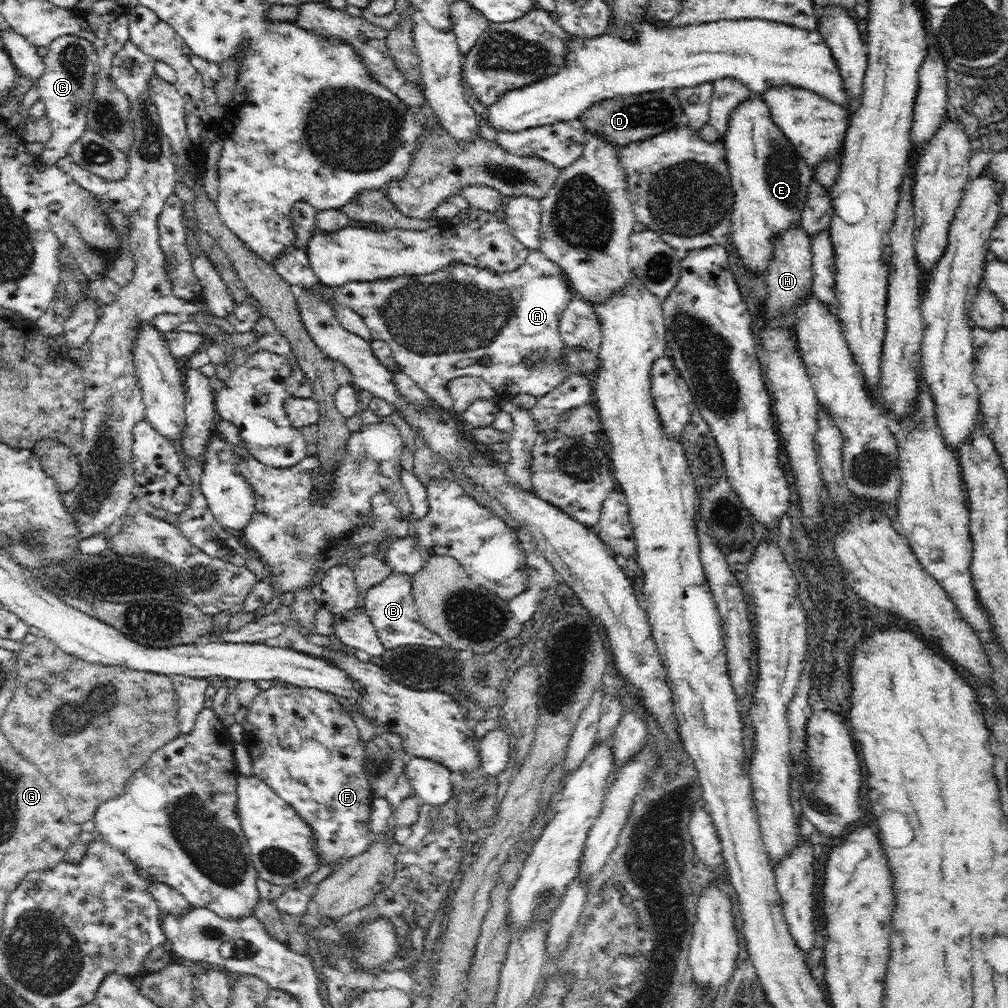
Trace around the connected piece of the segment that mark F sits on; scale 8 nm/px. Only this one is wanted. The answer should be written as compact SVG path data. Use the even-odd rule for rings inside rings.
M274 685L260 690L246 710L243 744L247 747L252 772L263 780L282 800L292 805L312 827L314 851L320 864L334 862L335 870L349 858L358 856L375 839L368 827L374 798L365 775L365 744L358 735L350 713L332 693L315 688Z

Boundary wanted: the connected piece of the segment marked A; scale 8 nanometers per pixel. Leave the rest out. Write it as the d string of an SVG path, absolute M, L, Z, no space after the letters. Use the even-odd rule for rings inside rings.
M538 248L531 250L526 257L526 260L515 271L496 273L492 269L478 268L474 265L466 263L452 263L446 266L445 269L437 270L436 272L423 275L406 275L390 277L389 279L380 279L373 281L350 281L344 285L335 287L337 296L346 306L349 306L356 314L359 314L366 326L370 329L371 340L384 340L391 348L394 360L400 371L405 372L426 394L432 399L435 407L441 410L451 411L452 399L450 391L448 391L448 382L454 380L456 376L476 376L485 380L494 390L496 398L506 398L512 401L515 395L530 394L534 397L542 397L550 390L554 390L566 377L564 373L564 365L560 363L560 356L564 354L564 348L567 344L562 340L559 331L559 322L568 306L568 303L577 295L564 276L563 270L555 262L548 260L546 255ZM524 359L533 362L529 367L524 363Z

